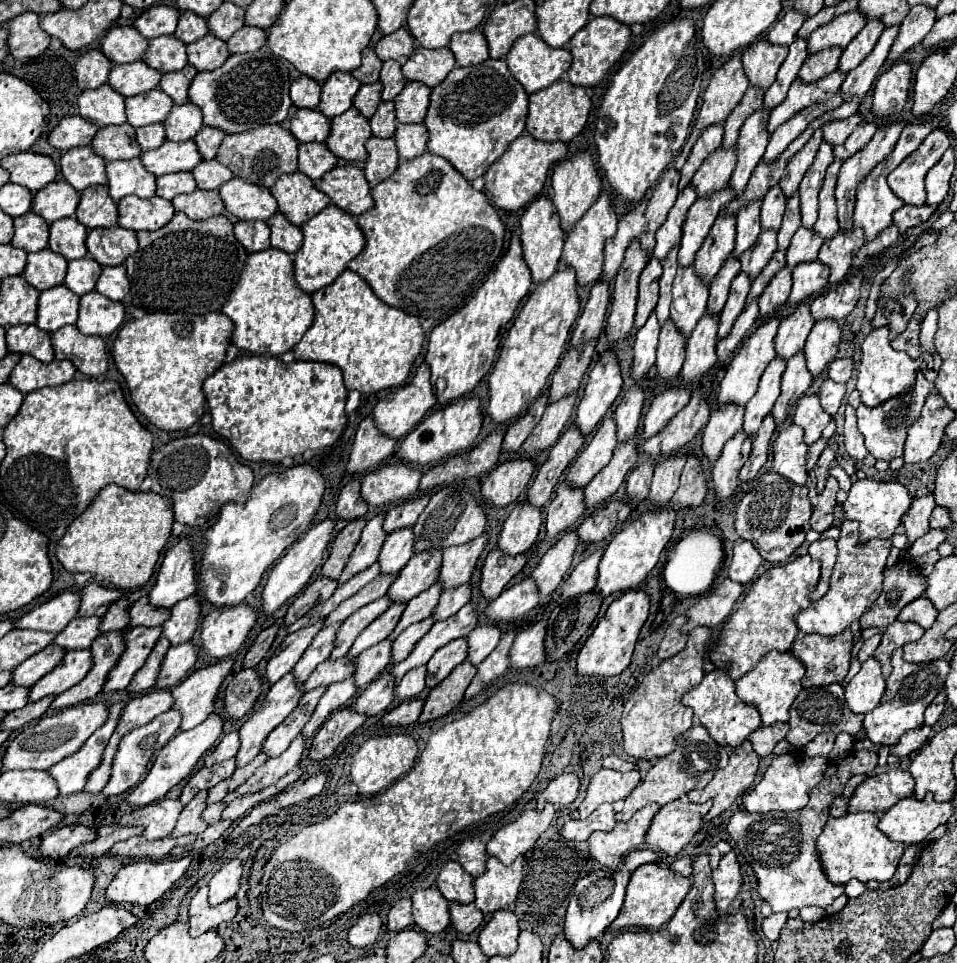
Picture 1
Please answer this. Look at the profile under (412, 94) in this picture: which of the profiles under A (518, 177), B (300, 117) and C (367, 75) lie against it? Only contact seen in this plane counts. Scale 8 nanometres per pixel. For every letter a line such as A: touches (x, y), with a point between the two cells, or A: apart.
A: apart
B: apart
C: apart

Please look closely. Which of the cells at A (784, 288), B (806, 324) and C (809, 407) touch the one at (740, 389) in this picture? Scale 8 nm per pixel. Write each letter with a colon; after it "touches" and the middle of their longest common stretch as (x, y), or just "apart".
A: touches (768, 317)
B: touches (774, 337)
C: apart

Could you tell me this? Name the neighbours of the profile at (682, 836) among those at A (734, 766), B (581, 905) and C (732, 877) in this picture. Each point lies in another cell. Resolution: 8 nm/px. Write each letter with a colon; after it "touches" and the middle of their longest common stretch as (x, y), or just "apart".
A: touches (703, 803)
B: touches (653, 849)
C: apart

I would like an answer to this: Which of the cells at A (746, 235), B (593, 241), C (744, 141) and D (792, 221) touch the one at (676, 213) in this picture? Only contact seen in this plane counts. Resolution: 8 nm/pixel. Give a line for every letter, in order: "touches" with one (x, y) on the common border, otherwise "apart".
A: apart
B: apart
C: apart
D: apart

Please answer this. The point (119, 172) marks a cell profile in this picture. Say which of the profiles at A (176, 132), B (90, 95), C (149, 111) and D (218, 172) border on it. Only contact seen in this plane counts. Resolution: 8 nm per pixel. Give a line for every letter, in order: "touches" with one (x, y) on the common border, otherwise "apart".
A: apart
B: apart
C: apart
D: apart

